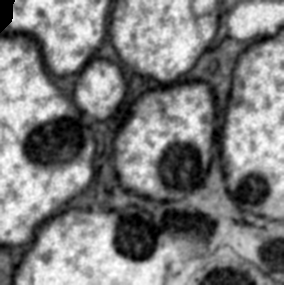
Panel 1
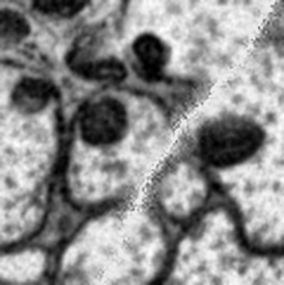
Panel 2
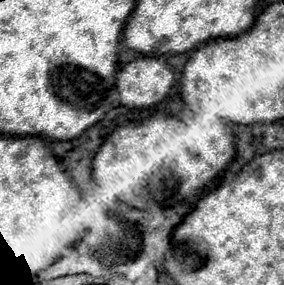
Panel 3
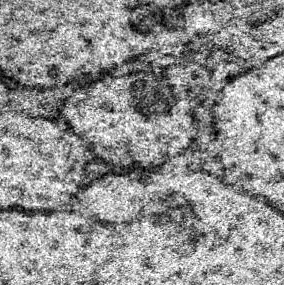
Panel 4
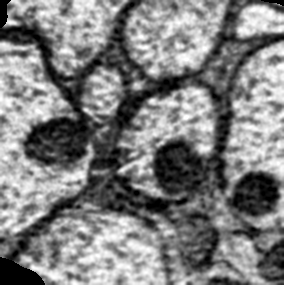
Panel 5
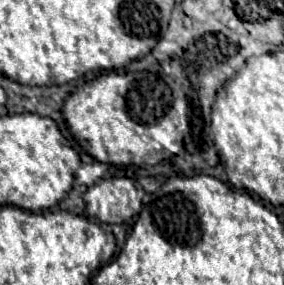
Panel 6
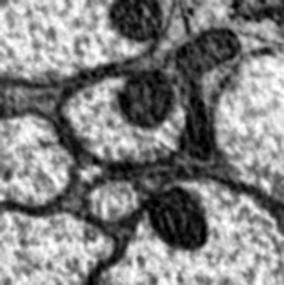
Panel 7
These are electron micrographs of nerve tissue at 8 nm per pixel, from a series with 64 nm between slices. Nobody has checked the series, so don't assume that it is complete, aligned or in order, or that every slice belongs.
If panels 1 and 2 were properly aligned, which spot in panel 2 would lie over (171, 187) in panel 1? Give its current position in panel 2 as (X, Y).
(113, 102)

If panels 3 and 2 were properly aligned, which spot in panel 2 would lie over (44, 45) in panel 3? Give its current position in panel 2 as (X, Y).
(281, 147)

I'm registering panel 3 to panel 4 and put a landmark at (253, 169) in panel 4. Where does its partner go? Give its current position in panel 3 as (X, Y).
(23, 162)

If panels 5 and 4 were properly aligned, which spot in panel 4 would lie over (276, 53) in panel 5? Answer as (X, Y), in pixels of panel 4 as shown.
(5, 58)

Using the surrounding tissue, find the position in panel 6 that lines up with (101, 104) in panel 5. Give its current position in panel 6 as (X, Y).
(124, 196)

